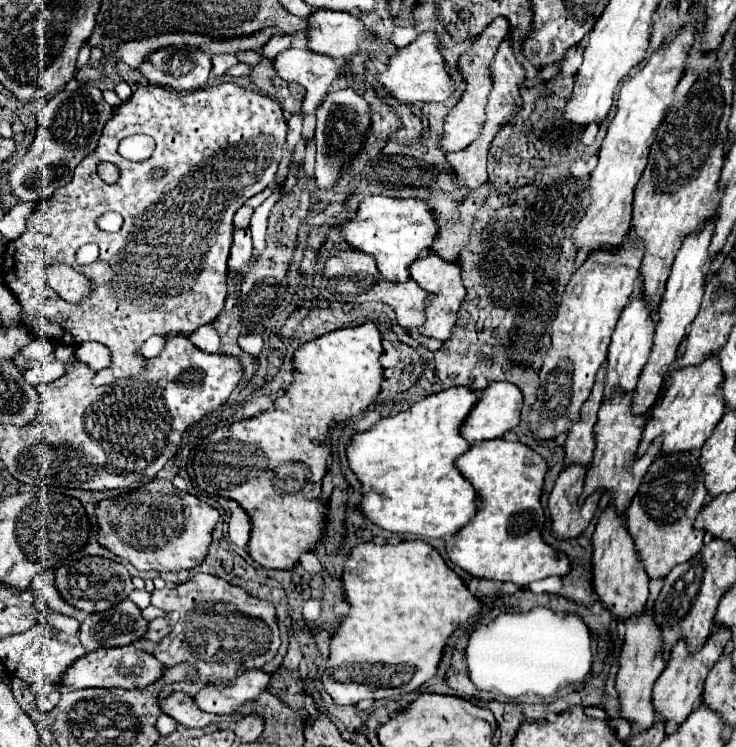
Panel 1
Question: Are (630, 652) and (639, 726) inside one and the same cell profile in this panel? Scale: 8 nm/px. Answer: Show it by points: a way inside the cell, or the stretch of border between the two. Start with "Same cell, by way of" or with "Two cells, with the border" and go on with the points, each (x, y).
Same cell, by way of (636, 713)

